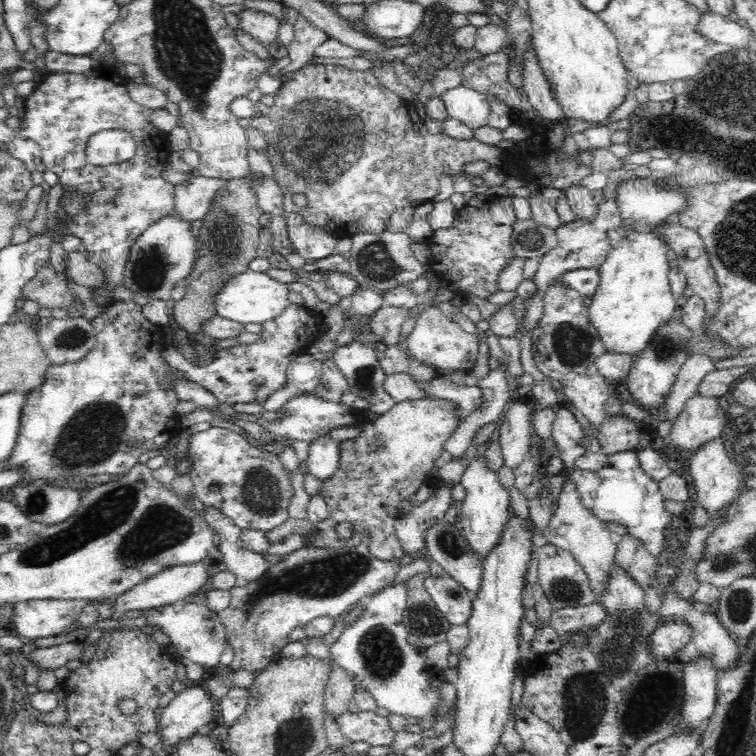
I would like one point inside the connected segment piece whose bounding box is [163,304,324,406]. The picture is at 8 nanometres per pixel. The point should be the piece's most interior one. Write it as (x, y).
(248, 373)

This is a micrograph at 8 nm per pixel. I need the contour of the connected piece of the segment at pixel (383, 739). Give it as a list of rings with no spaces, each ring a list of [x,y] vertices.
[[[347,710],[337,720],[347,743],[367,742],[370,747],[390,746],[395,740],[395,731],[390,722],[376,711],[350,712]]]

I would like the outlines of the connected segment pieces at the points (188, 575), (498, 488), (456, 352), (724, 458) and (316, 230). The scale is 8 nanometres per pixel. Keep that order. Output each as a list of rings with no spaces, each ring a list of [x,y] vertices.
[[[202,561],[167,568],[162,570],[162,572],[158,572],[158,574],[146,578],[140,584],[133,586],[128,592],[115,598],[111,616],[120,620],[120,614],[124,616],[124,613],[127,613],[128,610],[143,610],[146,612],[148,609],[175,603],[177,600],[193,599],[200,588],[207,584],[206,580],[209,578]]]
[[[476,456],[470,461],[461,477],[461,483],[465,486],[467,495],[461,504],[458,524],[463,530],[467,546],[483,560],[490,554],[490,550],[494,550],[494,546],[499,544],[508,519],[510,497],[498,481],[496,471],[492,471],[486,465],[484,456]]]
[[[433,302],[430,303],[431,306],[428,306],[421,314],[416,316],[414,331],[406,338],[408,350],[420,362],[435,369],[442,368],[442,370],[449,370],[453,373],[458,371],[471,372],[476,364],[481,335],[464,332],[459,324],[442,314],[438,305],[433,304]]]
[[[720,437],[714,438],[712,442],[706,442],[704,446],[698,446],[698,450],[694,450],[688,456],[689,470],[687,476],[691,481],[693,489],[693,503],[700,505],[710,518],[716,518],[726,506],[733,509],[736,498],[739,495],[738,489],[744,486],[744,473],[741,467],[736,466],[732,462],[732,458],[728,456],[726,448]]]
[[[285,211],[286,234],[291,246],[306,260],[316,261],[334,254],[337,240],[321,226],[310,226],[301,214]]]

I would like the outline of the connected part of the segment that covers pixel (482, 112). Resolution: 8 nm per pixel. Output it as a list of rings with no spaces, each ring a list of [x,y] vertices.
[[[460,85],[443,92],[440,97],[444,101],[449,118],[473,129],[488,124],[490,103],[485,94]]]

